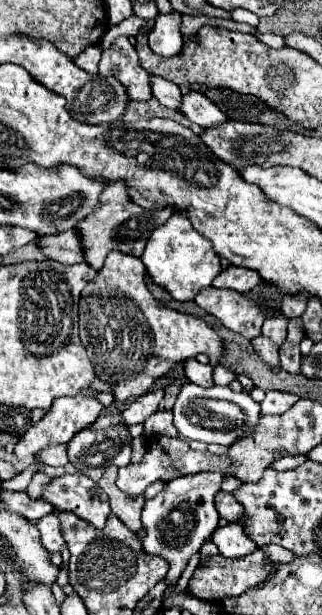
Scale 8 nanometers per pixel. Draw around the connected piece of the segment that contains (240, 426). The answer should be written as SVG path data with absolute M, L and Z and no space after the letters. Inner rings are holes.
M183 384L179 396L177 396L177 402L173 406L173 416L175 416L175 428L177 432L187 438L187 440L197 440L197 442L203 442L203 444L223 444L223 446L231 446L235 440L239 440L239 436L243 434L249 434L261 412L259 412L259 404L247 394L247 392L233 392L229 386L211 386L211 388L201 388L197 384ZM197 398L215 398L215 400L227 400L227 402L233 402L239 406L241 414L243 414L243 420L237 420L237 422L229 422L229 420L215 420L211 416L207 416L207 410L205 408L199 408L197 406Z

